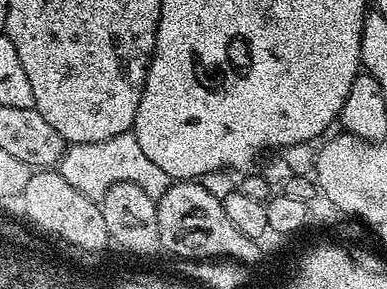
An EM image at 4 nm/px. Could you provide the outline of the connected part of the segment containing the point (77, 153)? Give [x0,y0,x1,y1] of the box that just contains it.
[59,132,173,201]

